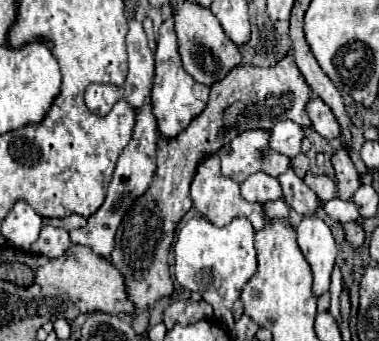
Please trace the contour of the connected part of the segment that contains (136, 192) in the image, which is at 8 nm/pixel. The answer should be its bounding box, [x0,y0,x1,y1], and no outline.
[70,101,158,259]

